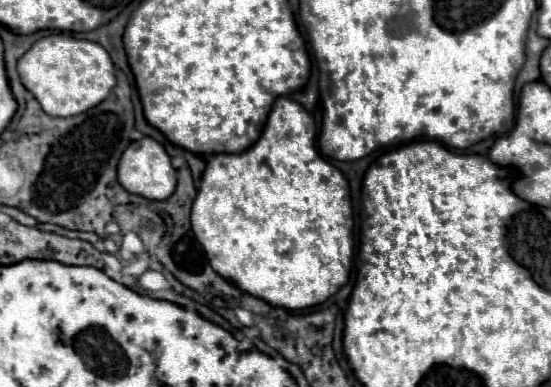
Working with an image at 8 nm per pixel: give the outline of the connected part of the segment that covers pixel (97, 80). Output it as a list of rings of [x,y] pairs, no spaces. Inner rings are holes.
[[[50,34],[40,38],[20,60],[18,74],[22,84],[36,96],[42,110],[50,116],[76,116],[108,98],[116,84],[110,54],[96,42],[72,36]]]

